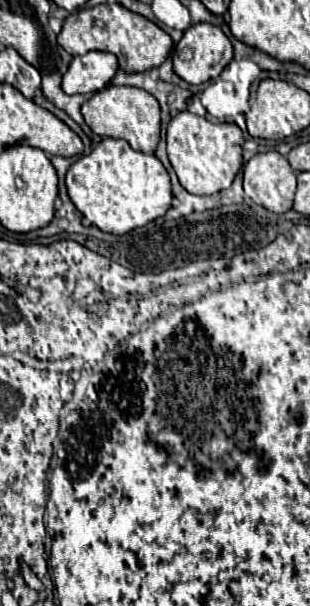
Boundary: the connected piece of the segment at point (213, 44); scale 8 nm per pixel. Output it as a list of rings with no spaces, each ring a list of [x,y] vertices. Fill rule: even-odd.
[[[196,23],[190,29],[186,29],[182,41],[176,45],[174,55],[172,55],[176,75],[180,75],[190,85],[200,85],[208,79],[218,77],[222,69],[232,61],[232,57],[234,57],[234,49],[232,49],[230,39],[224,35],[220,27],[210,25],[210,23]]]

